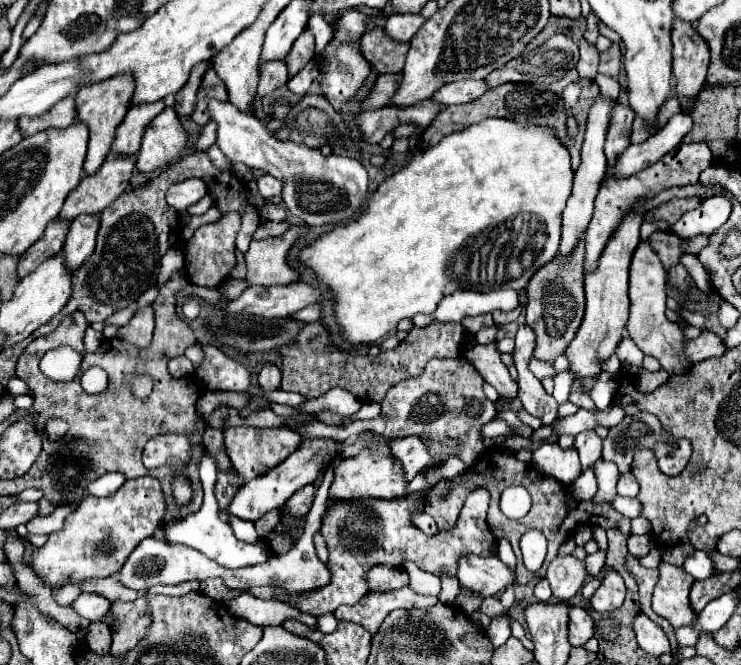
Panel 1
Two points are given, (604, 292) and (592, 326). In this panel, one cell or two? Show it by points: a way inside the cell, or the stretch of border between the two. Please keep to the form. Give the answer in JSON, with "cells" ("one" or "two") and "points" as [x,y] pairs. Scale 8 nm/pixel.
{"cells":"one","points":[[603,320]]}

